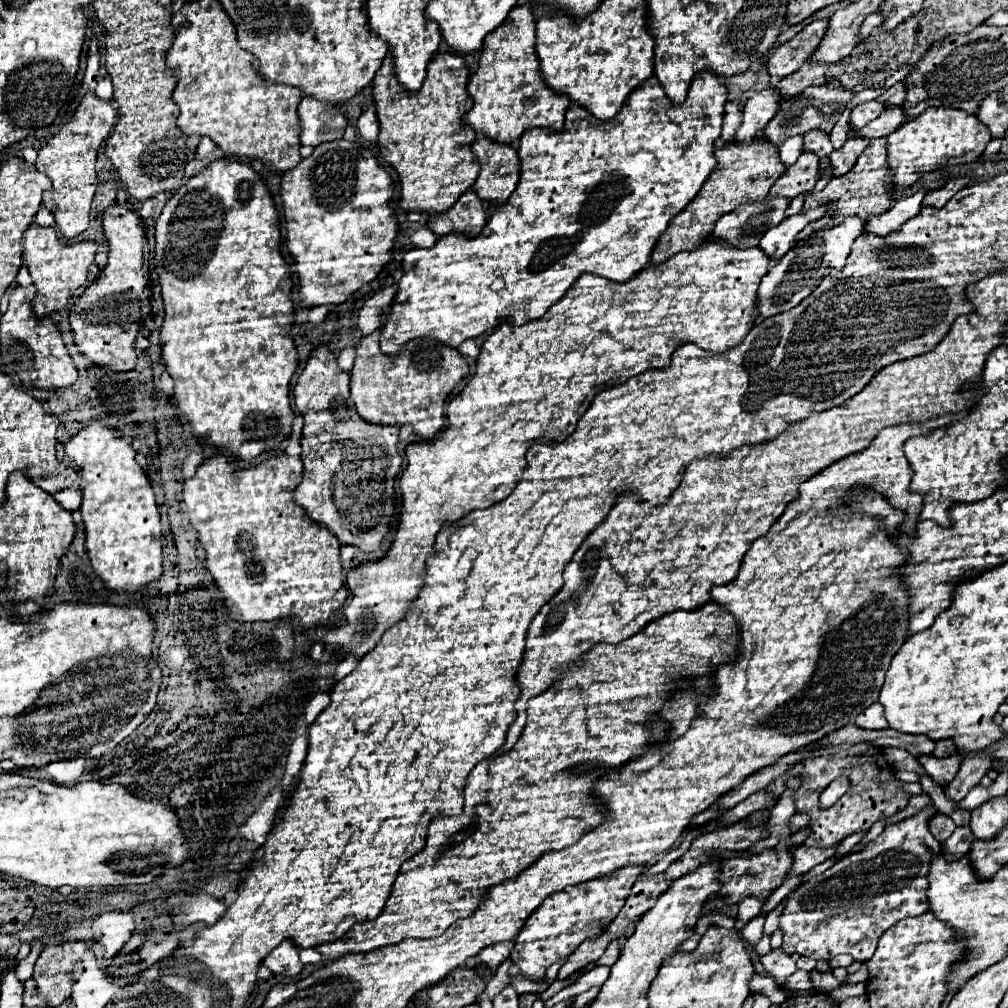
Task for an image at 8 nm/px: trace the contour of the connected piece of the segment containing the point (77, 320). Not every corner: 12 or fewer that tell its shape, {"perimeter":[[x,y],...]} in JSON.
{"perimeter":[[103,213],[109,261],[71,309],[75,345],[113,371],[137,363],[151,313],[139,215]]}

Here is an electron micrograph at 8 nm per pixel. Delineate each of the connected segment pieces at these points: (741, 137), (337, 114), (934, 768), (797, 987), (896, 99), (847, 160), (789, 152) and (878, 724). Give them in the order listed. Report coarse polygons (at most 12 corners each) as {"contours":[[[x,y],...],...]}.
{"contours":[[[775,89],[755,93],[733,141],[751,143],[779,109]],[[309,95],[299,103],[301,143],[341,139],[347,117],[339,105]],[[959,753],[937,759],[917,755],[915,759],[939,787],[955,777],[961,765]],[[797,969],[783,981],[781,989],[805,991],[811,989],[811,975]],[[899,81],[879,95],[887,107],[903,105],[905,85]],[[851,137],[829,155],[831,177],[845,175],[869,139]],[[789,137],[779,147],[785,167],[801,155],[801,137]],[[879,703],[857,715],[863,729],[887,729],[887,719]]]}

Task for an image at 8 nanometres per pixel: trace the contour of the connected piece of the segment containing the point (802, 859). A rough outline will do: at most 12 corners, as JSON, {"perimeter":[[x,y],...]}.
{"perimeter":[[797,847],[793,875],[805,873],[835,855],[831,847]]}

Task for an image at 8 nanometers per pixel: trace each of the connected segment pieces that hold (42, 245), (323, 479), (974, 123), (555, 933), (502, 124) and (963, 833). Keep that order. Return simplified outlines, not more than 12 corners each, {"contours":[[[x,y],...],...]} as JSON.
{"contours":[[[55,227],[23,233],[37,317],[65,309],[87,283],[95,241]],[[327,345],[293,389],[295,501],[377,551],[395,515],[399,427],[361,419]],[[931,107],[889,135],[893,201],[923,173],[991,141],[965,111]],[[645,863],[549,895],[511,953],[523,975],[607,931]],[[517,5],[485,37],[465,115],[497,143],[563,127],[543,81],[535,17]],[[957,827],[943,853],[949,861],[969,851],[973,839],[969,827]]]}

